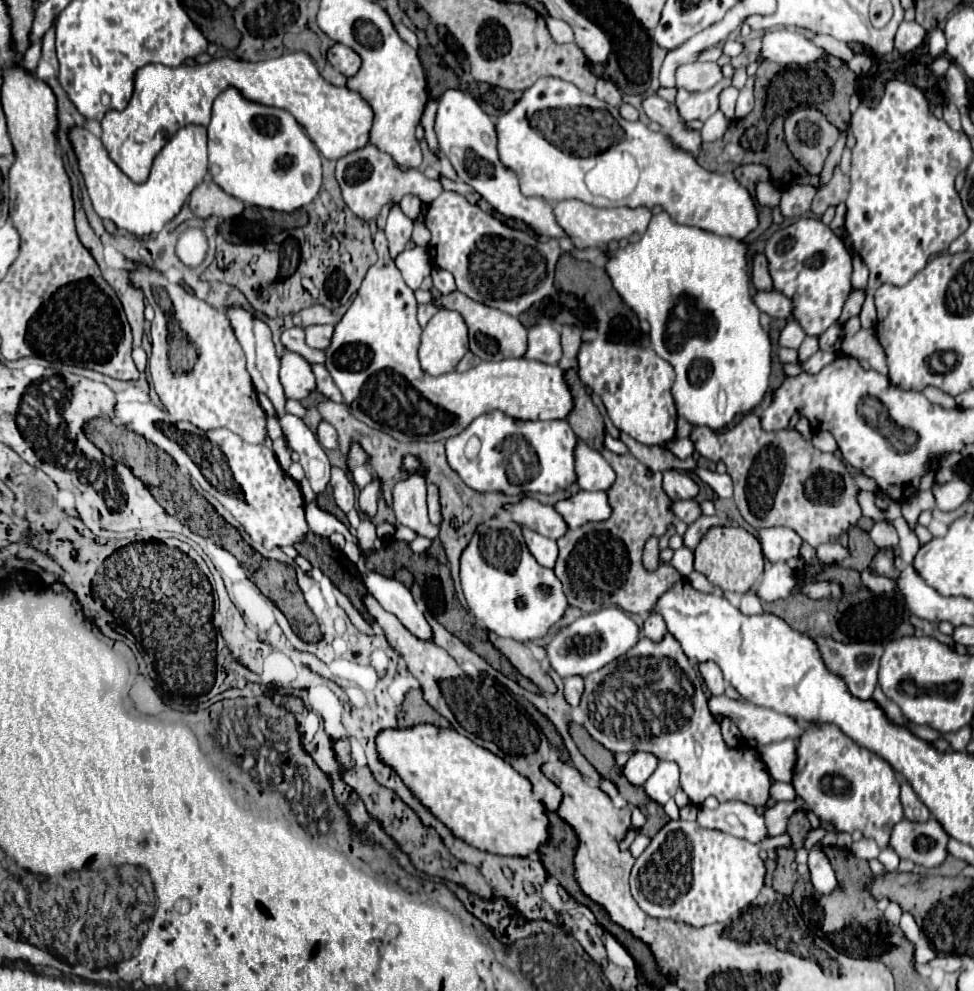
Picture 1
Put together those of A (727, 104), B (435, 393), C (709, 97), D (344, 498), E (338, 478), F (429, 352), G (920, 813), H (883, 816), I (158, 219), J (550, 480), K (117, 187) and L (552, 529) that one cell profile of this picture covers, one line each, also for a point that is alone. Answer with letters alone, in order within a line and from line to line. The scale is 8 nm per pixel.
A
B
C
D E
F
G
H
I K
J
L

